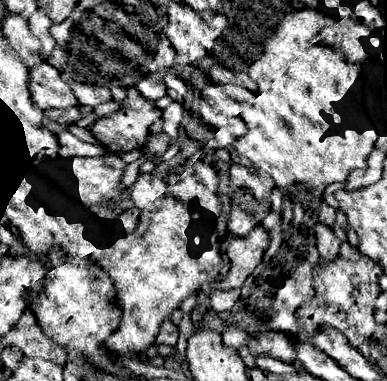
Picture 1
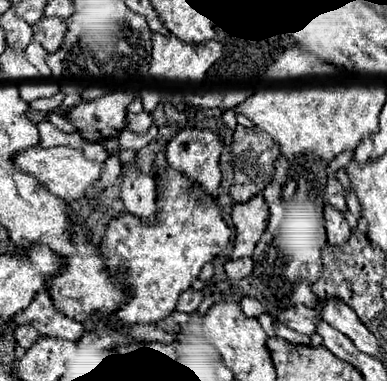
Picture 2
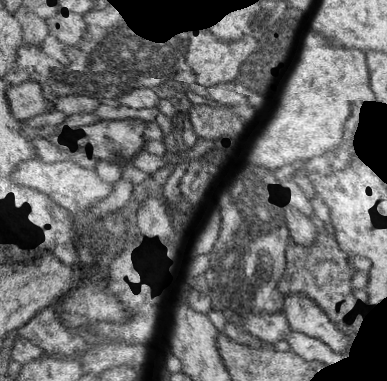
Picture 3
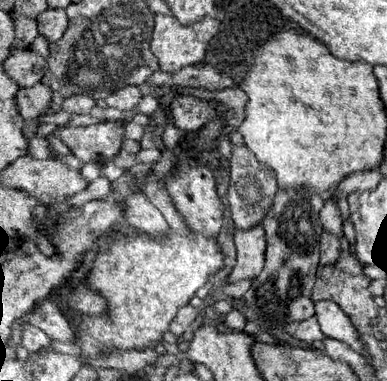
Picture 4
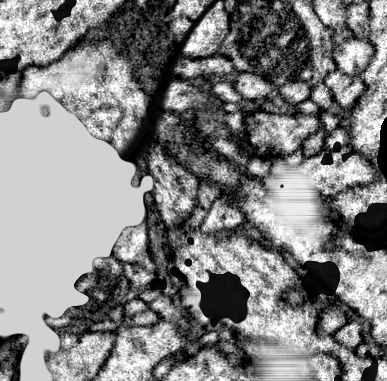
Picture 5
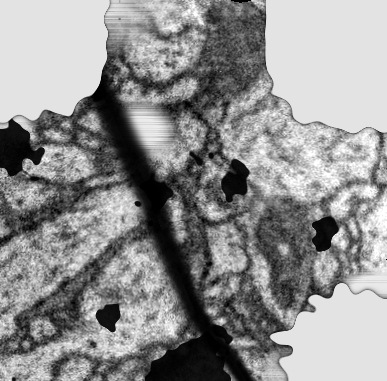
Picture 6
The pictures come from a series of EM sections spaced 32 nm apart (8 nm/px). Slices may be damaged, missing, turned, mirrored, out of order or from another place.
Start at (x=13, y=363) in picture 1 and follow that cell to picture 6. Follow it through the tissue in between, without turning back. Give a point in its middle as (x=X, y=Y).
(x=40, y=329)

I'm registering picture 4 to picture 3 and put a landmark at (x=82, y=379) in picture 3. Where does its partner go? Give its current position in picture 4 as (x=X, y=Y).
(x=81, y=374)

